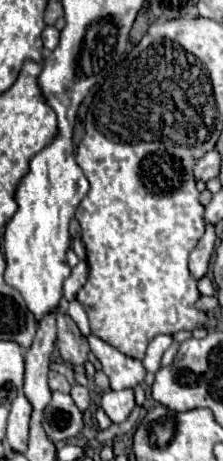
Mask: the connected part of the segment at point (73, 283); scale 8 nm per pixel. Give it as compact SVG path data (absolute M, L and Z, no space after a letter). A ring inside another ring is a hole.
M80 260L72 268L70 278L64 282L64 298L66 300L74 300L76 294L78 294L78 290L86 284L86 278L88 278L88 264L86 264L86 260Z

